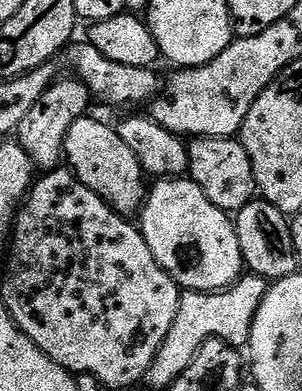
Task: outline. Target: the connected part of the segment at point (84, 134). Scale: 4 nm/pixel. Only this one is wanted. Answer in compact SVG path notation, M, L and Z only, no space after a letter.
M92 116L78 118L70 127L70 131L66 131L64 161L67 168L117 213L139 214L146 196L146 174L138 163L138 155L134 155L134 151L130 151L130 147L122 143L111 124L108 126L106 122Z

